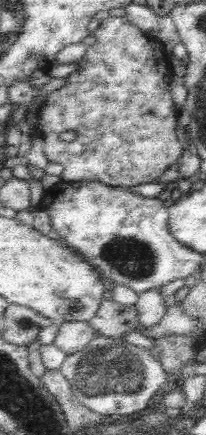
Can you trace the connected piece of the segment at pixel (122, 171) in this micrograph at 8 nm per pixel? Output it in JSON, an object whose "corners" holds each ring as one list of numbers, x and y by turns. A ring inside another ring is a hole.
{"corners":[[110,16,92,34,96,42,87,48,78,69,67,77,65,86,49,93,38,108,37,128,44,134,44,155,50,163,62,165,63,171,59,176,64,182,102,181,119,188,152,183,162,175,162,171,174,165,182,153,182,145,176,136,180,110,176,111,178,108,170,95,174,74,164,48,158,39,146,36,125,16],[64,131,73,131,75,139,62,140,60,133]]}

